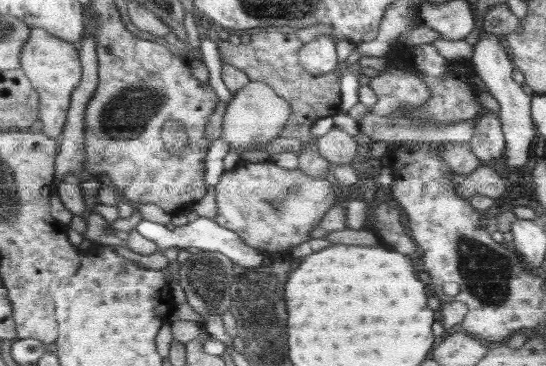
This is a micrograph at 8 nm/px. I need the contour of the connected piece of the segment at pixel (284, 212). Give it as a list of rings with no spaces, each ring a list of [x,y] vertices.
[[[271,161],[244,162],[224,172],[215,194],[218,211],[213,221],[272,259],[311,239],[310,233],[339,201],[339,191],[325,177],[308,176],[299,168],[282,169]]]

